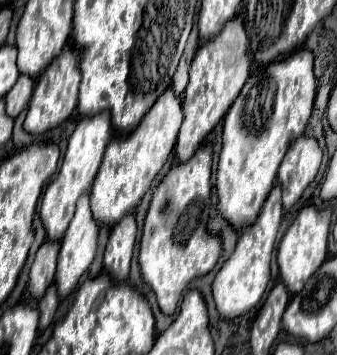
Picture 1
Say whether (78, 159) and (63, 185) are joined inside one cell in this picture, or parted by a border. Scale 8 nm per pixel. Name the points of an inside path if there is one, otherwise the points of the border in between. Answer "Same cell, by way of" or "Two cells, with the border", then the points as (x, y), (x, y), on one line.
Same cell, by way of (68, 175)

